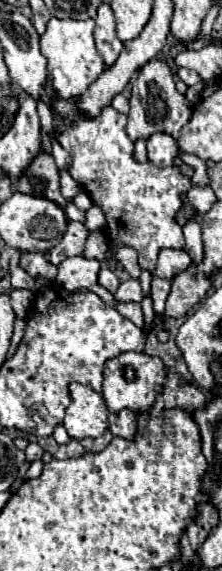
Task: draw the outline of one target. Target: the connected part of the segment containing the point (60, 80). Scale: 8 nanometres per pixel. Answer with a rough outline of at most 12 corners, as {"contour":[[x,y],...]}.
{"contour":[[51,17],[41,53],[55,91],[79,97],[105,71],[95,21]]}

